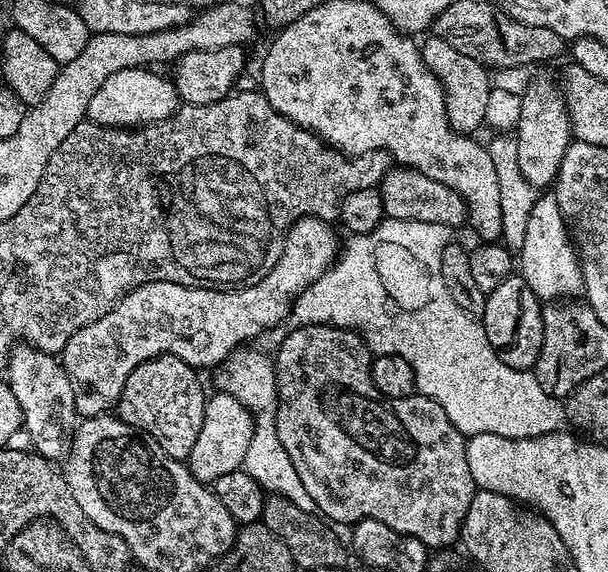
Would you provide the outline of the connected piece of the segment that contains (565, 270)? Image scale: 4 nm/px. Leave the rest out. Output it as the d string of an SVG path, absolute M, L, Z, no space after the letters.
M545 193L535 201L526 240L519 252L519 271L542 301L569 301L582 294L585 278L581 276L581 262L577 260L577 248L573 246L556 194Z

